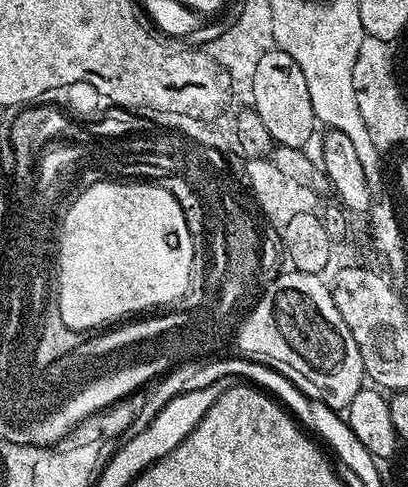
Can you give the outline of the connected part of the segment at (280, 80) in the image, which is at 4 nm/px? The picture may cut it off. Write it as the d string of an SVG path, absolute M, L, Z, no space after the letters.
M274 47L270 52L261 58L261 63L257 66L257 71L253 73L253 107L255 113L265 122L265 130L269 130L272 141L280 148L301 148L306 149L307 143L311 140L311 135L317 129L313 102L309 98L309 86L305 86L305 74L301 74L301 66L289 58L279 48Z

